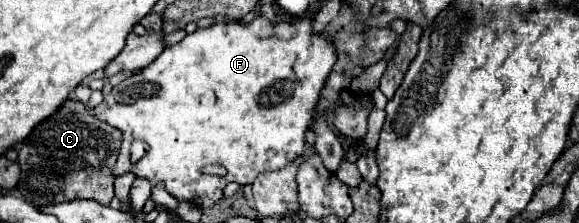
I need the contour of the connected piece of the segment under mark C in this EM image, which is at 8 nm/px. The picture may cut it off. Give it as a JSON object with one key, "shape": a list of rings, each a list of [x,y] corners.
{"shape":[[[66,100],[54,116],[36,126],[36,130],[32,130],[32,134],[20,144],[18,164],[22,176],[16,188],[32,206],[80,200],[86,198],[86,192],[94,192],[94,200],[112,200],[110,166],[114,166],[118,152],[120,132],[100,122],[82,102]]]}

